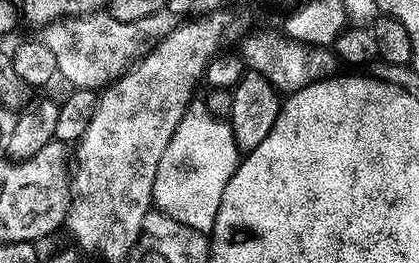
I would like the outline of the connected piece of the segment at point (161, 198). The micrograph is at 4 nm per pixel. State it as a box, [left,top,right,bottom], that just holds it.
[153,103,240,234]

